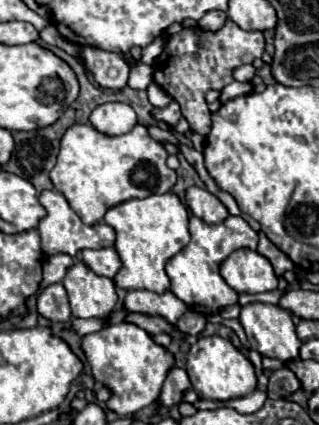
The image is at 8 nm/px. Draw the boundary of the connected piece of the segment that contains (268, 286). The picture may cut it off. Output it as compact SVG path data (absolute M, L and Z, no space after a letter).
M248 248L232 252L222 262L220 274L238 294L260 294L276 290L278 286L270 260Z

